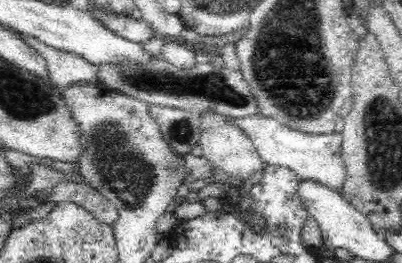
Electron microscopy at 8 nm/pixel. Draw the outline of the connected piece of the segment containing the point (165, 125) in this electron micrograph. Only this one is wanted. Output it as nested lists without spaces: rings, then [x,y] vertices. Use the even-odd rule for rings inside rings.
[[[150,107],[161,134],[175,152],[188,155],[195,145],[201,145],[202,132],[197,112],[187,112],[174,107]]]

